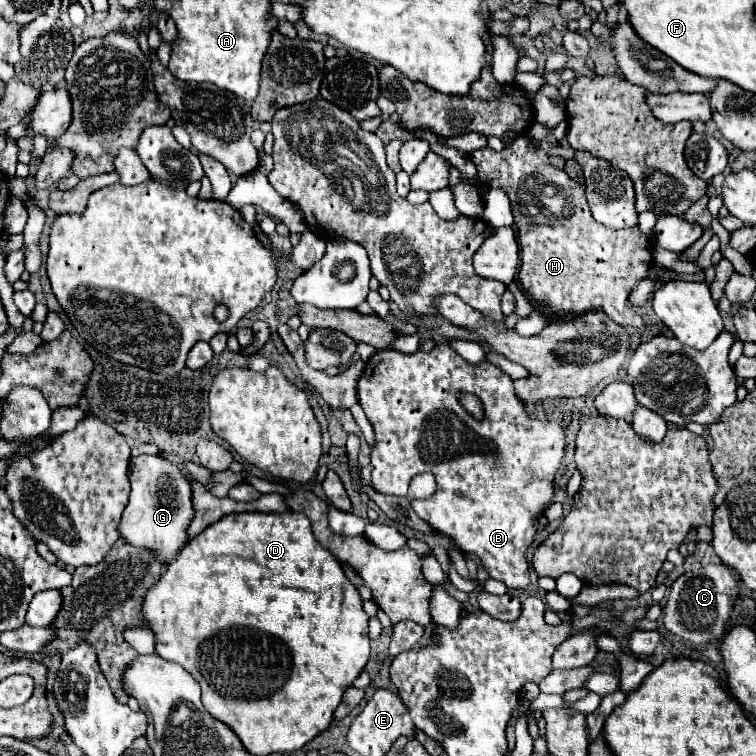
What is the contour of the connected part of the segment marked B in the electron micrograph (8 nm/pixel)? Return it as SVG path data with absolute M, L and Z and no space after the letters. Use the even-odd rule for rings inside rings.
M436 344L430 352L416 350L414 354L378 350L366 362L356 390L358 402L374 428L376 440L370 448L370 460L374 466L372 488L386 496L406 496L408 484L416 474L432 472L438 488L430 498L414 500L414 512L434 530L452 538L460 550L480 556L490 578L504 582L508 590L524 590L530 584L526 548L536 534L534 516L552 500L552 480L562 464L564 430L556 422L530 418L514 392L512 378L500 368L490 362L470 366L446 344ZM458 392L472 392L484 402L484 420L476 422L458 404Z

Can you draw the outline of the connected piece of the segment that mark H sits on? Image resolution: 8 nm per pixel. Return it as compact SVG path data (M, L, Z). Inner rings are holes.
M518 138L512 146L504 148L502 152L494 152L492 148L478 148L470 154L470 160L478 166L478 182L488 184L490 188L502 188L514 212L514 226L518 230L518 244L520 244L520 272L518 272L518 286L532 298L536 306L542 306L550 312L552 318L574 318L578 314L586 314L590 310L604 310L614 322L622 326L642 326L642 318L630 310L628 296L632 288L646 276L652 264L652 248L650 236L642 234L638 226L626 230L610 230L598 224L588 208L586 202L586 188L570 180L564 170L554 168L548 162L544 150L532 152L528 148L526 138Z

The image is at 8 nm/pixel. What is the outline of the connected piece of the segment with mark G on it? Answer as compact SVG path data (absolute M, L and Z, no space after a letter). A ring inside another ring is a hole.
M140 454L130 460L130 500L118 524L118 532L128 546L150 550L160 564L170 564L188 542L188 526L194 518L192 486L182 470L162 454Z

